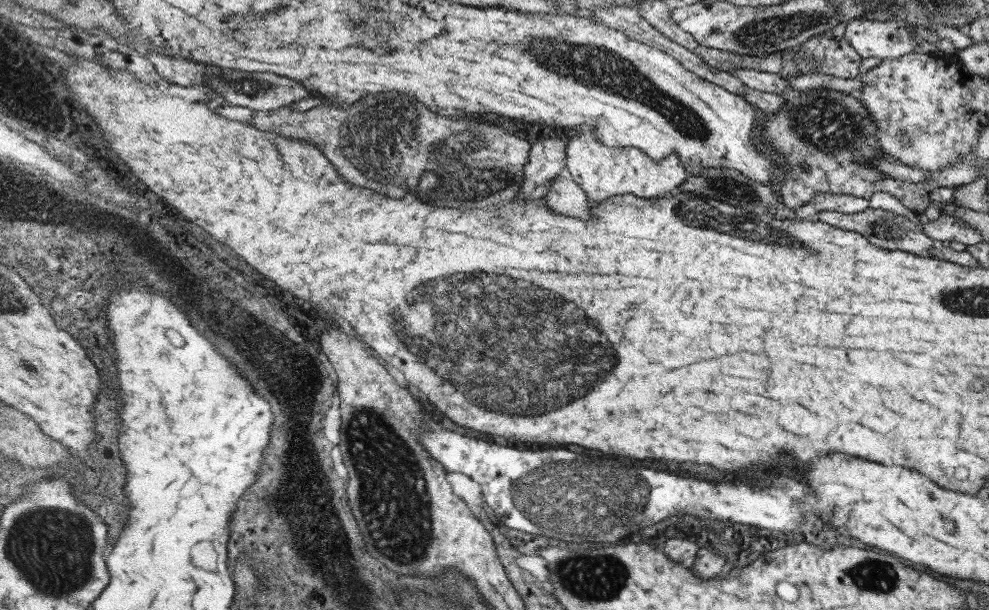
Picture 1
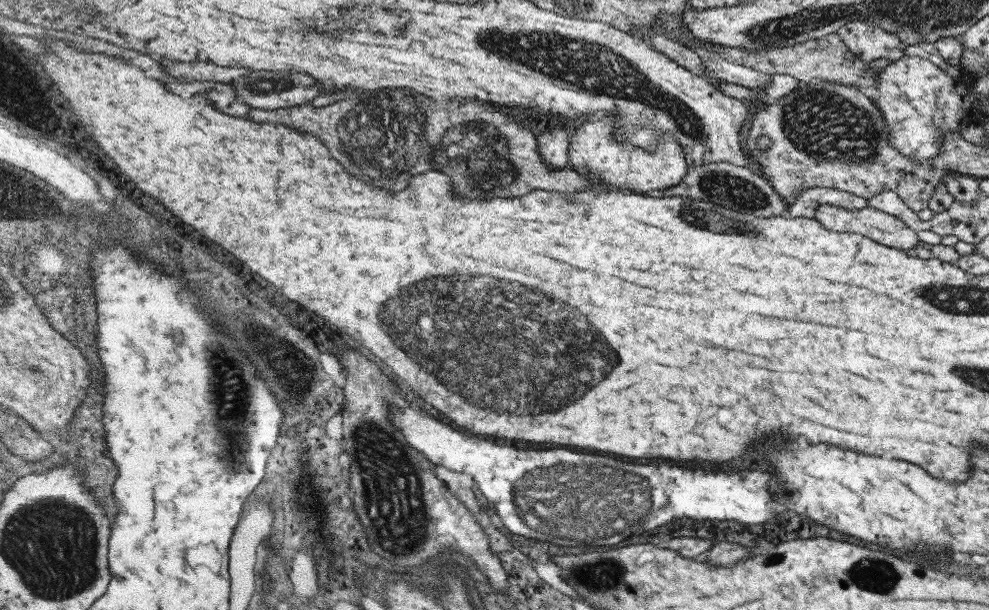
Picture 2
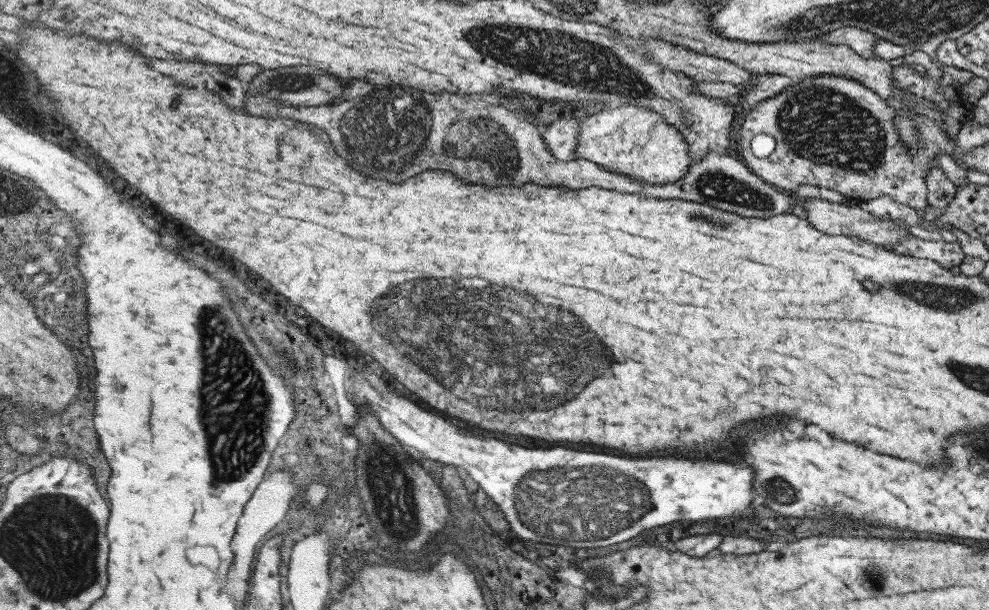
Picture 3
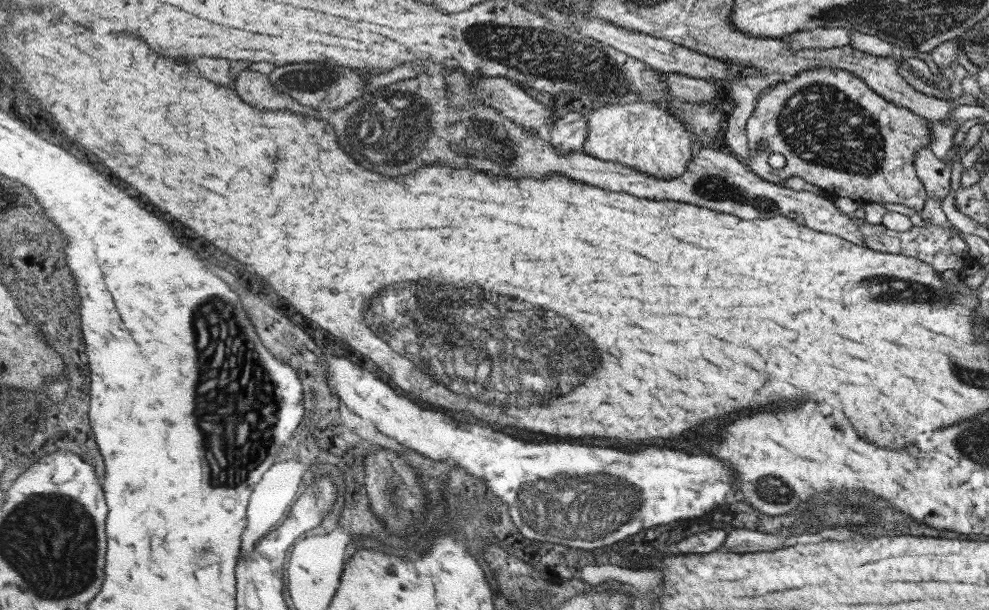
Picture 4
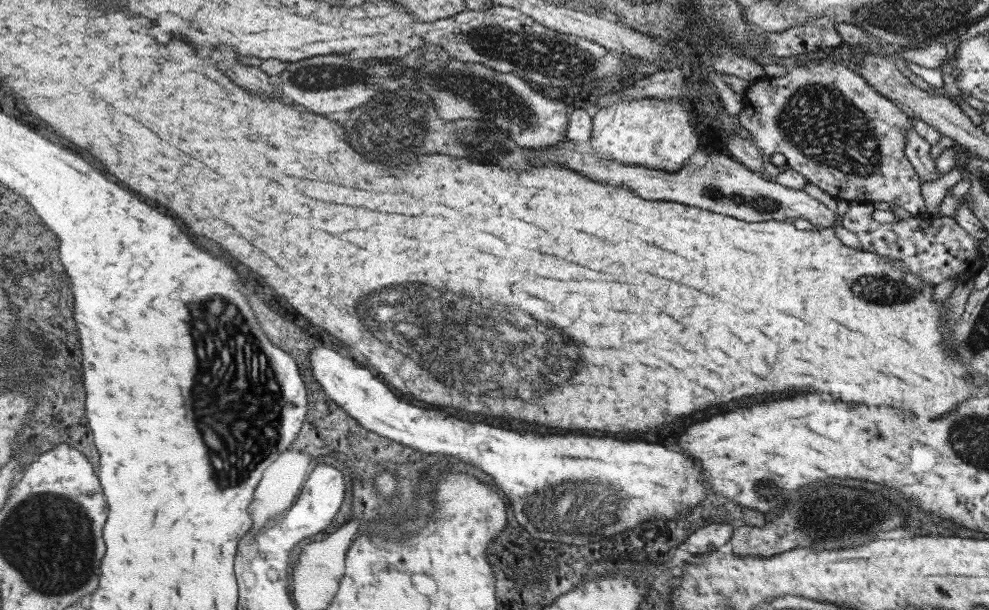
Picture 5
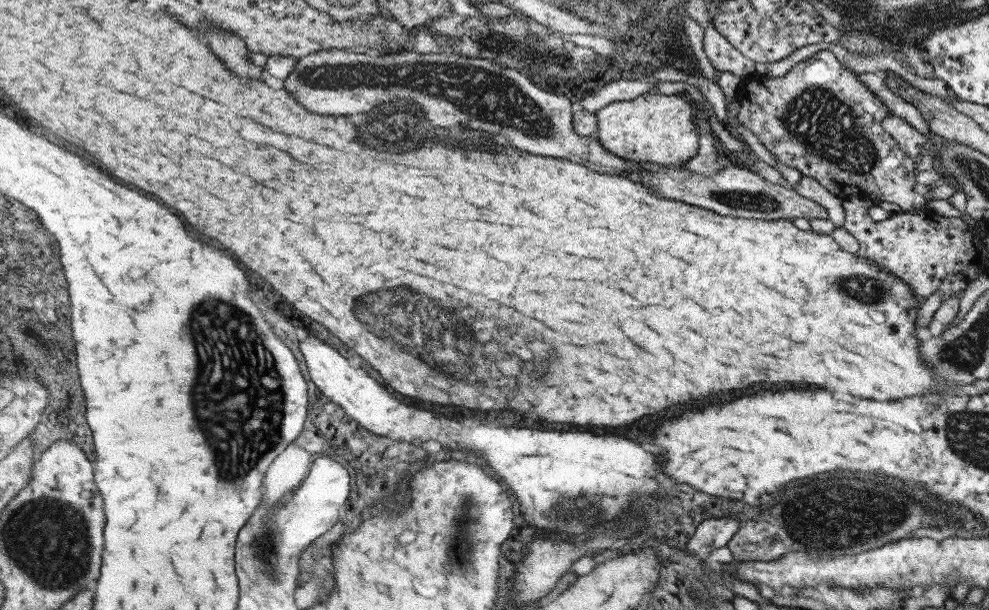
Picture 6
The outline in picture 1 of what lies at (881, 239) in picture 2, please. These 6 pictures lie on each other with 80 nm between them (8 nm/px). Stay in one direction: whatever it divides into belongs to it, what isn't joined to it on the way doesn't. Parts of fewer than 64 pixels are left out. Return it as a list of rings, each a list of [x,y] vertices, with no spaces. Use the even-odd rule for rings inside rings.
[[[867,207],[861,212],[850,214],[839,213],[833,210],[824,210],[817,213],[817,220],[836,229],[845,229],[859,233],[871,244],[885,250],[902,250],[908,253],[924,256],[928,248],[933,248],[931,238],[923,234],[920,225],[914,225],[907,218],[891,211]]]

